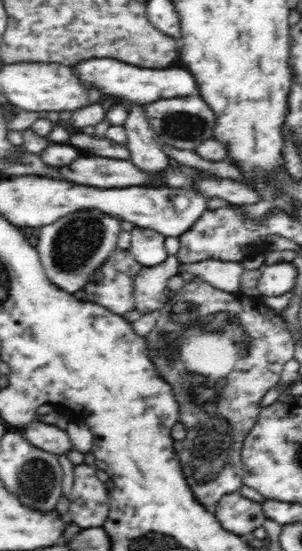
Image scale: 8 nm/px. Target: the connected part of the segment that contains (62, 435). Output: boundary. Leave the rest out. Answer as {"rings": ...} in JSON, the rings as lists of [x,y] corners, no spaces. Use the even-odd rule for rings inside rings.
{"rings":[[[35,420],[20,430],[29,440],[29,443],[58,456],[66,455],[71,449],[74,449],[66,430],[61,430],[55,424],[46,424],[40,420]]]}

